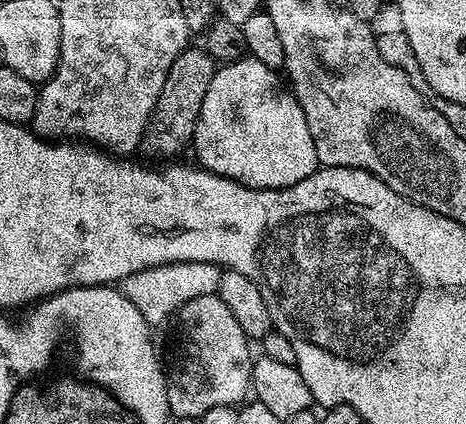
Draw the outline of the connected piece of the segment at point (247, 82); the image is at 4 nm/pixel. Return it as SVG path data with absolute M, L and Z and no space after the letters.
M251 57L217 66L210 89L206 89L202 113L198 113L198 125L192 138L194 152L200 158L197 159L199 166L205 171L213 171L259 191L281 191L283 187L298 185L298 181L318 170L318 153L314 149L314 137L310 137L310 125L306 125L306 113L302 113L302 105L298 105L285 80L276 75L279 74L273 68Z

